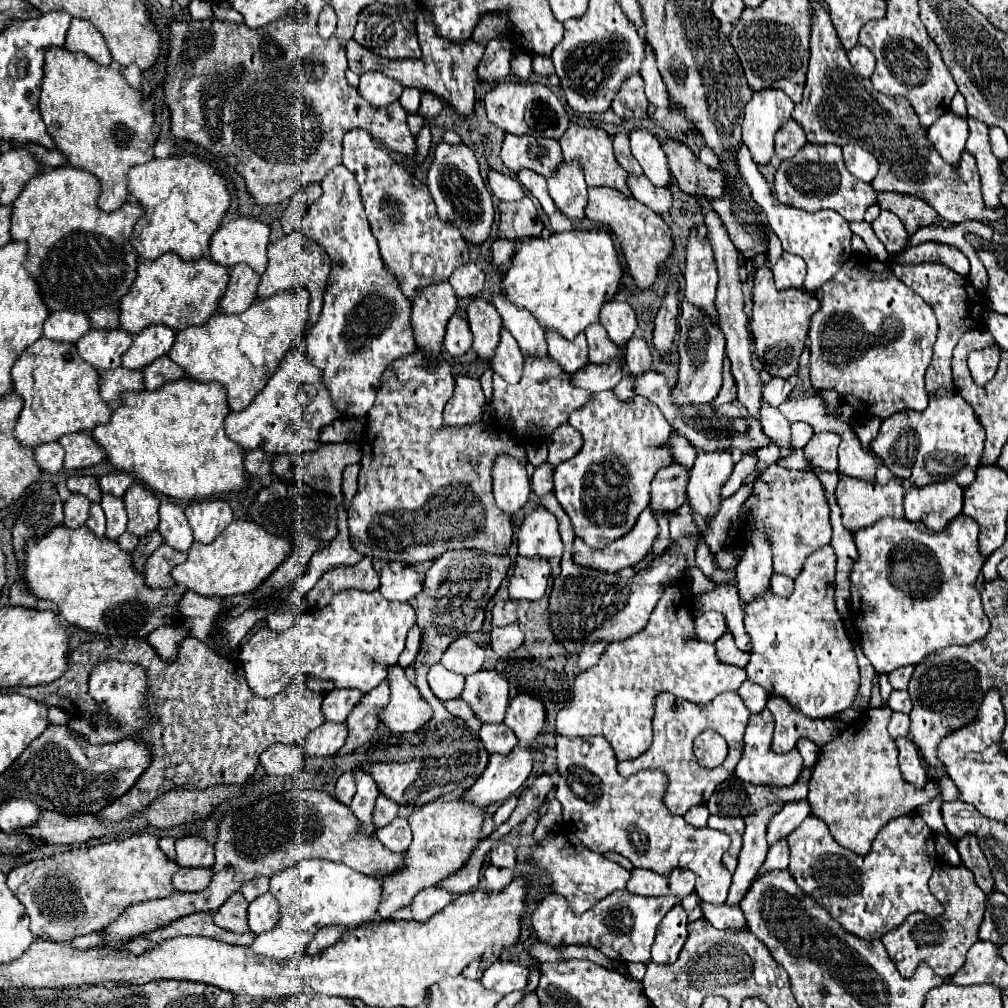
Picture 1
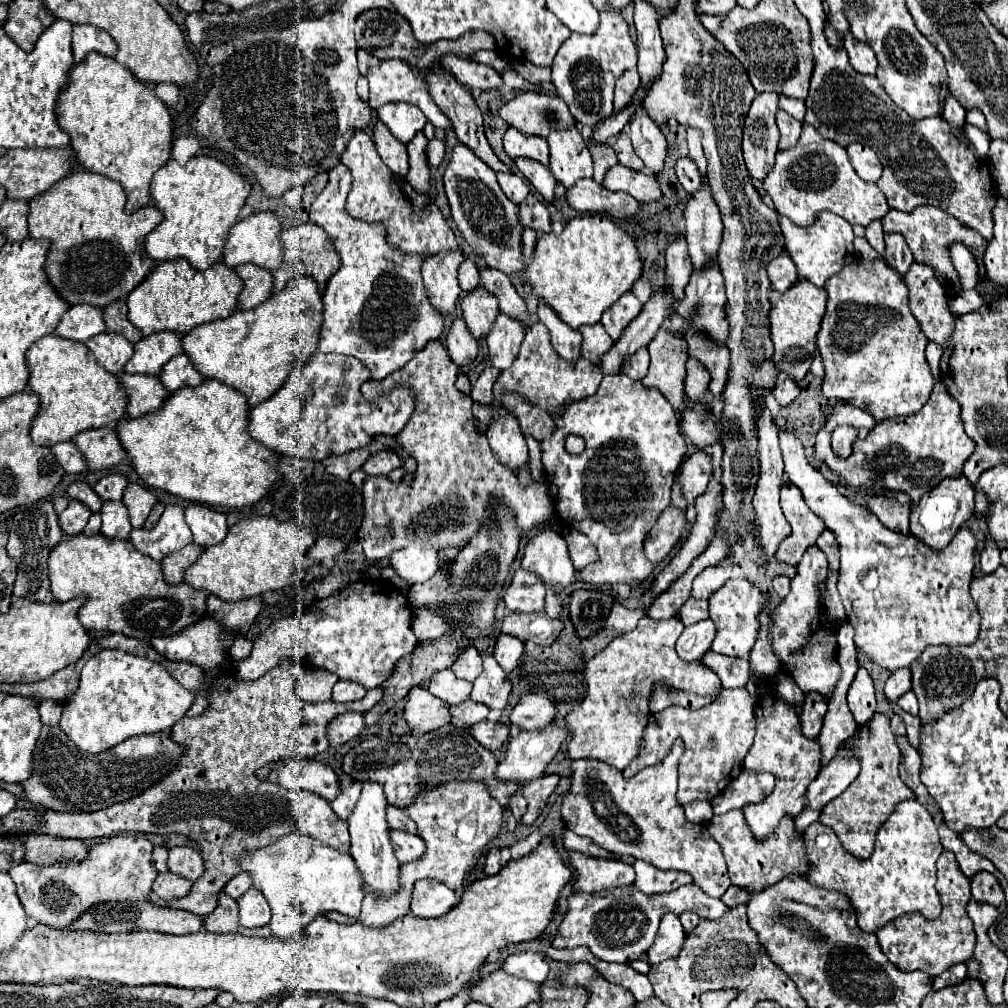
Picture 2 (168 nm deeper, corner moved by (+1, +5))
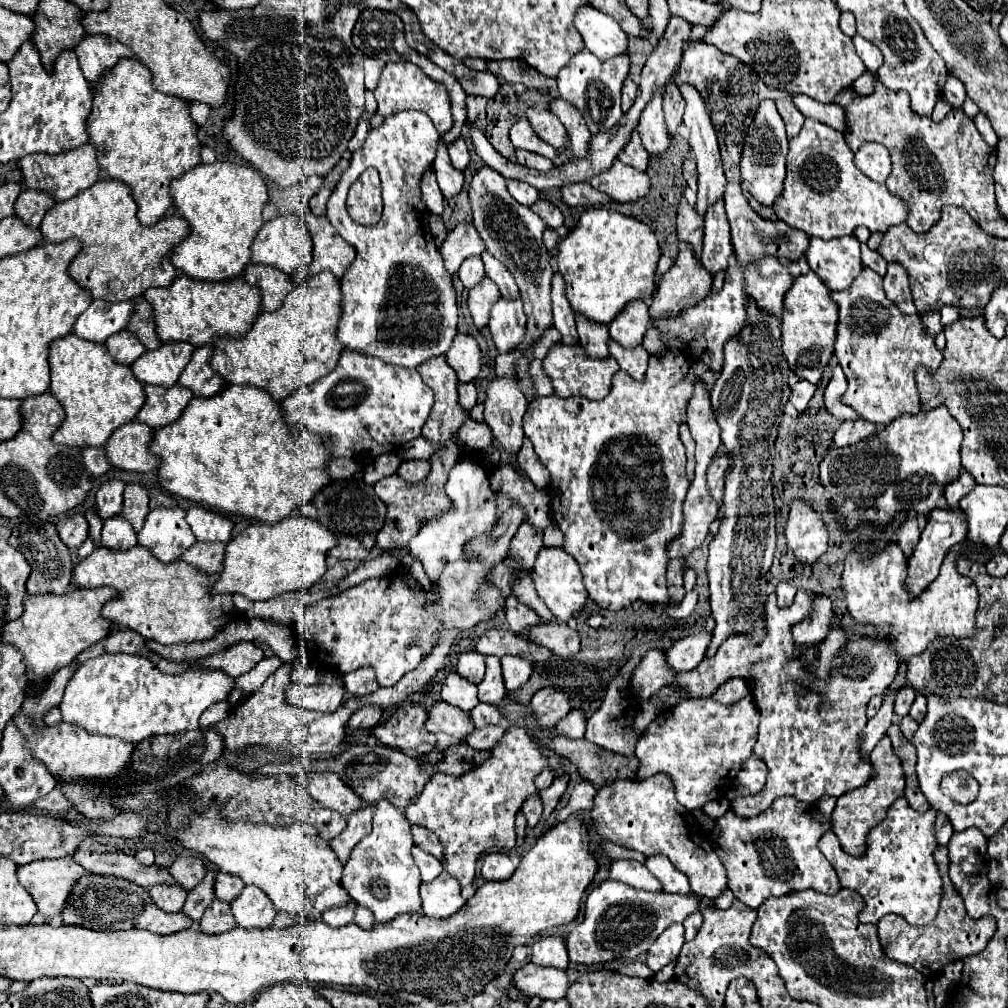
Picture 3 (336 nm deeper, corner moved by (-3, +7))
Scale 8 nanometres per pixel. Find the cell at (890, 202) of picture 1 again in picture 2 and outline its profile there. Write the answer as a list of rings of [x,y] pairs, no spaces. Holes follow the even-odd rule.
[[[923,205],[923,207],[917,207],[913,213],[901,213],[901,211],[895,211],[895,209],[889,209],[889,213],[881,219],[883,221],[883,231],[897,231],[901,233],[907,243],[909,243],[909,249],[913,251],[913,257],[917,263],[925,263],[925,265],[931,265],[935,269],[935,273],[939,275],[939,281],[943,285],[949,285],[951,291],[959,291],[959,277],[949,261],[949,255],[947,255],[947,247],[953,243],[953,241],[963,241],[965,245],[971,247],[971,251],[977,255],[983,255],[985,253],[985,247],[987,247],[987,241],[975,233],[973,229],[961,225],[953,215],[945,213],[943,209],[937,209],[937,207],[931,207],[931,205]]]

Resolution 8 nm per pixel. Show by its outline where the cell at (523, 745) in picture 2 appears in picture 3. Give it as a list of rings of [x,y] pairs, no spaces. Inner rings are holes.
[[[577,707],[563,721],[557,723],[557,733],[563,733],[571,739],[581,739],[585,735],[585,727],[587,727],[585,711],[581,707]]]

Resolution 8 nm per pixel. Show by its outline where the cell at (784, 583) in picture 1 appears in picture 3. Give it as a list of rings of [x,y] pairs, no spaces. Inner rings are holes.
[[[779,583],[777,585],[777,591],[775,591],[775,595],[777,595],[777,605],[779,607],[787,607],[787,605],[791,605],[791,601],[795,599],[795,593],[797,593],[797,589],[791,585],[791,583]]]

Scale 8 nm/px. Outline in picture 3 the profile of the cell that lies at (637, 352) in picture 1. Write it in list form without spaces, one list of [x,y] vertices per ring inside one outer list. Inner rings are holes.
[[[609,341],[609,353],[613,359],[617,359],[619,367],[627,371],[633,379],[643,379],[649,363],[649,353],[643,347],[635,349],[625,349],[615,341]]]

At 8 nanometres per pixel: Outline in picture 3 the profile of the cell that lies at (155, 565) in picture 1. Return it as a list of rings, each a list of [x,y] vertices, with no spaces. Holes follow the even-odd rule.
[[[195,543],[183,553],[183,561],[201,569],[203,573],[221,573],[227,543]]]

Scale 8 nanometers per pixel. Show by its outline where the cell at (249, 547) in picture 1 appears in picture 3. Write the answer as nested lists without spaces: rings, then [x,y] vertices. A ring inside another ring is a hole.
[[[289,517],[289,519],[279,521],[277,525],[253,523],[243,533],[239,533],[235,539],[231,539],[231,543],[227,545],[225,569],[211,593],[239,593],[239,595],[249,597],[251,601],[267,601],[283,593],[311,589],[325,575],[327,551],[333,549],[335,545],[337,545],[335,535],[309,517]]]

